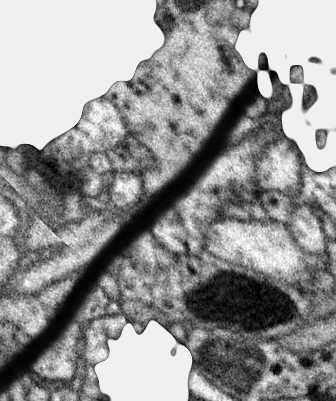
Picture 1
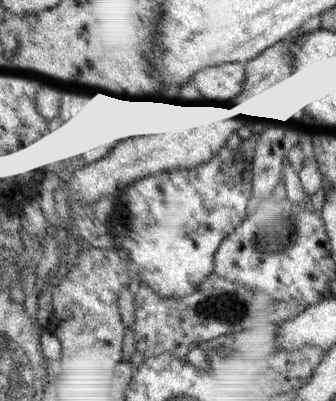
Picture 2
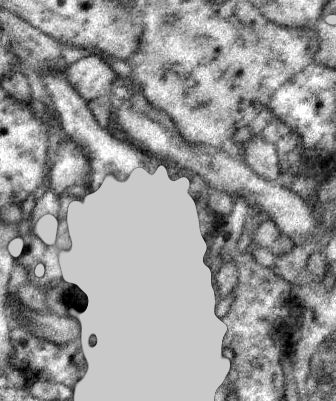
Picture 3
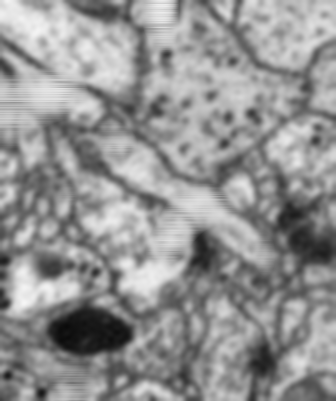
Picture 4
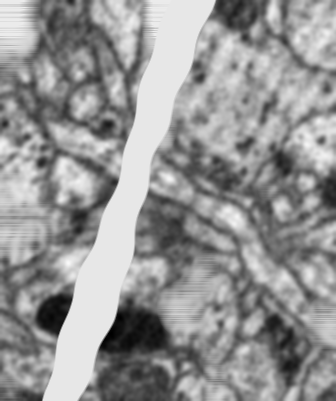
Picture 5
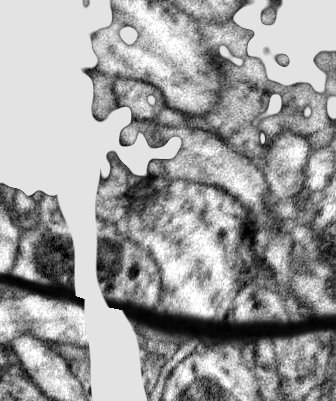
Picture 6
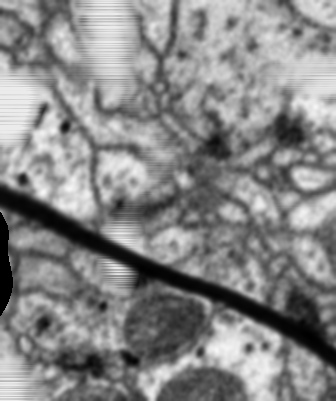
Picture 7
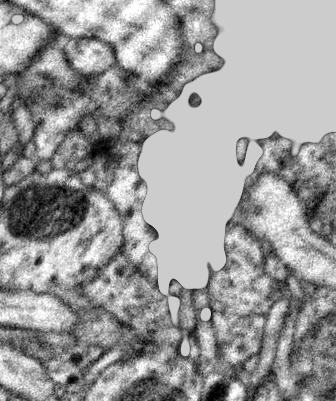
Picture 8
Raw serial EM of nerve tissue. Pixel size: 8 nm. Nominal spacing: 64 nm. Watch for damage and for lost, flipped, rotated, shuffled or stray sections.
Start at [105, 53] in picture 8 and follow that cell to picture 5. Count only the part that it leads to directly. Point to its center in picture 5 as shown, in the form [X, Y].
[86, 101]

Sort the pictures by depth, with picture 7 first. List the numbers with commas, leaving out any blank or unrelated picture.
7, 5, 1, 3, 4, 2, 6, 8

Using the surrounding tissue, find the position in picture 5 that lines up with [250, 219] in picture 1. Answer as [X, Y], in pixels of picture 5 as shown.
[83, 238]

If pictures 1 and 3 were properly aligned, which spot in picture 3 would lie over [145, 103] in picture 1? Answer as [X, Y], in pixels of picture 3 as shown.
[246, 81]

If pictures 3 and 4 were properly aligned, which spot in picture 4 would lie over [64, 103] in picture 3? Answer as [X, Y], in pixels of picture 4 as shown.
[50, 132]

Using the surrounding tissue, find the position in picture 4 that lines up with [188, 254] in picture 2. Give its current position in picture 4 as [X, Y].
[139, 274]

